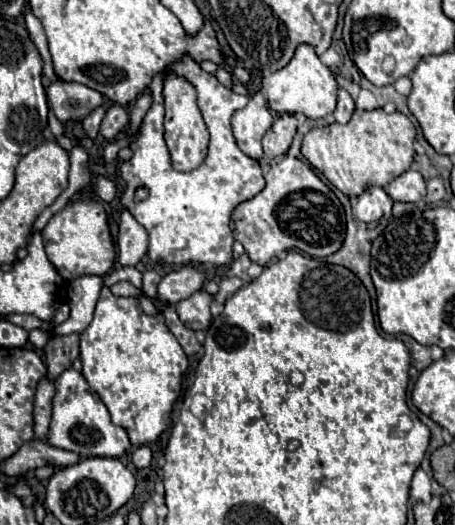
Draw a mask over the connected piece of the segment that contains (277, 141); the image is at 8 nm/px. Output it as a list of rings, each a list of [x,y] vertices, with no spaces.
[[[279,114],[271,126],[271,130],[263,138],[263,150],[269,158],[283,156],[295,136],[297,130],[297,118],[293,114]]]

